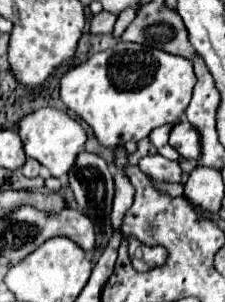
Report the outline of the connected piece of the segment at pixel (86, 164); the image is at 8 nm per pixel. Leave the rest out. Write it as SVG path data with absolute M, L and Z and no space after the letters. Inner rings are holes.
M82 152L78 156L78 162L74 164L74 170L70 170L70 188L74 192L76 204L90 216L96 230L96 248L92 252L102 252L112 238L114 230L110 226L110 212L112 212L112 200L114 200L114 180L106 166L106 162L90 152Z

